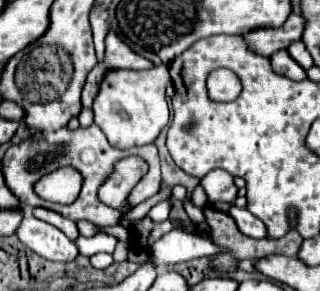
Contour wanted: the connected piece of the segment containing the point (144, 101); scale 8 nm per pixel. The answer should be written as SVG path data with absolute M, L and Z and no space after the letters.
M154 66L150 70L110 70L102 84L100 92L94 98L94 122L100 126L104 136L114 148L126 150L134 146L144 146L156 140L160 130L168 124L170 112L166 102L166 86L170 84L168 68Z

